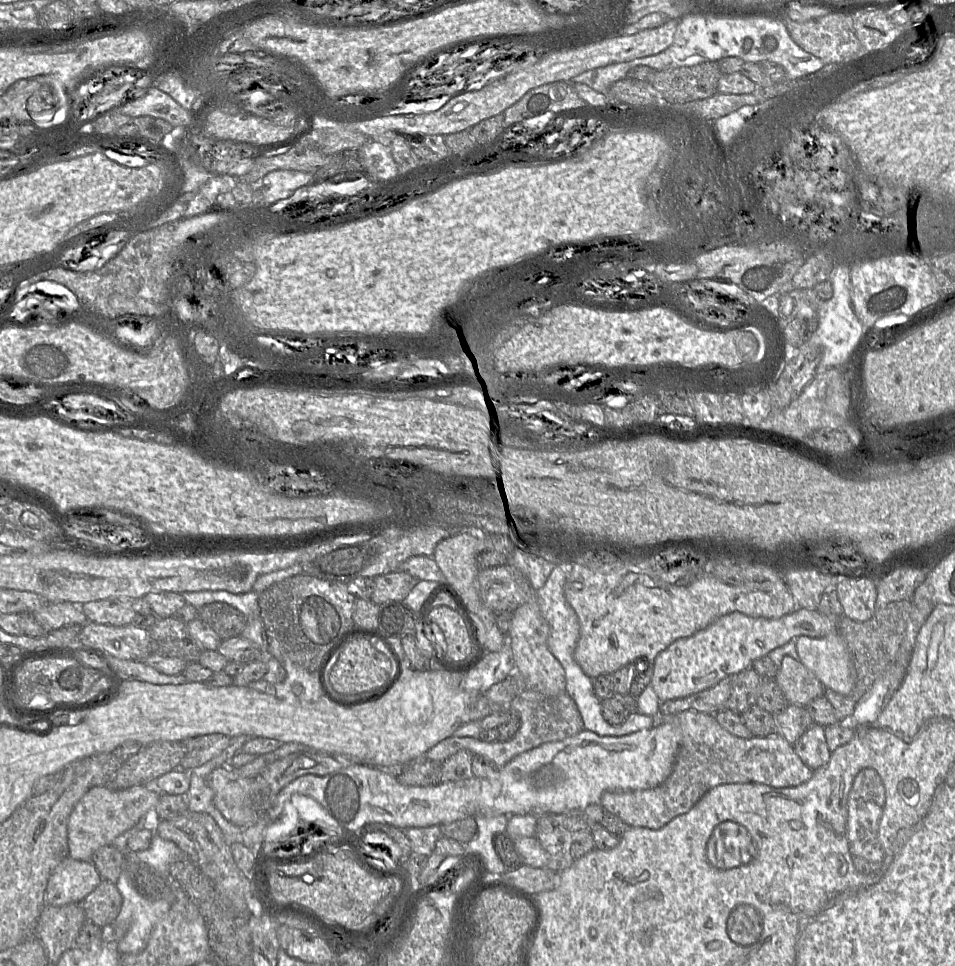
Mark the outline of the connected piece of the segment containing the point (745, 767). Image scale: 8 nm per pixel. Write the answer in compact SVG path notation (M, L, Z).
M687 710L675 715L656 717L657 722L677 724L681 729L681 739L674 768L662 784L644 790L610 790L604 792L599 803L606 810L633 827L659 829L676 816L688 812L711 788L729 783L760 783L775 788L798 786L813 776L813 770L805 765L794 751L793 745L780 735L752 736L740 738L721 727L714 715Z

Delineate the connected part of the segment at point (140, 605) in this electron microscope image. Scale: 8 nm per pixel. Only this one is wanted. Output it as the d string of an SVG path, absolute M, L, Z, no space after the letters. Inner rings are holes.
M177 592L148 593L134 600L136 613L156 613L159 618L174 616L185 605L184 596Z

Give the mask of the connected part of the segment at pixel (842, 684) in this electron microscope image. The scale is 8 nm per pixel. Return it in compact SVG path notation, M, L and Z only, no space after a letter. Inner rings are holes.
M838 632L821 638L807 636L795 640L799 661L822 683L841 695L849 694L855 685L855 671L844 639Z

